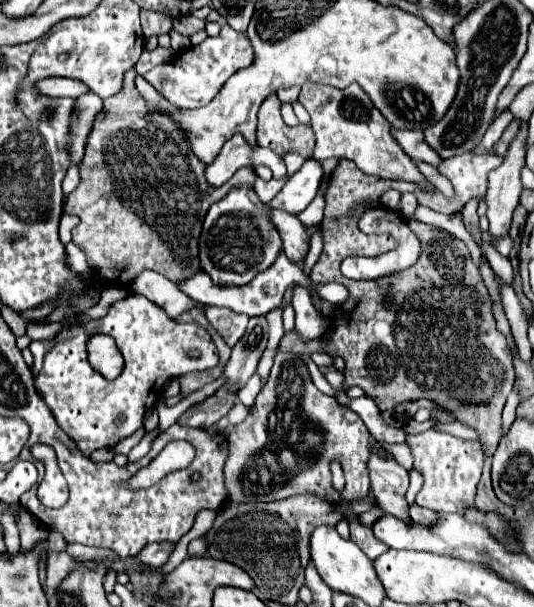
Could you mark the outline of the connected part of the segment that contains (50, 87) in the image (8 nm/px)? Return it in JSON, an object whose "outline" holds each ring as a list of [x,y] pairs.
{"outline":[[[49,77],[49,79],[43,79],[35,85],[35,89],[45,95],[45,97],[79,97],[83,93],[87,93],[89,89],[79,83],[79,81],[73,81],[73,79],[61,79],[61,77]]]}

